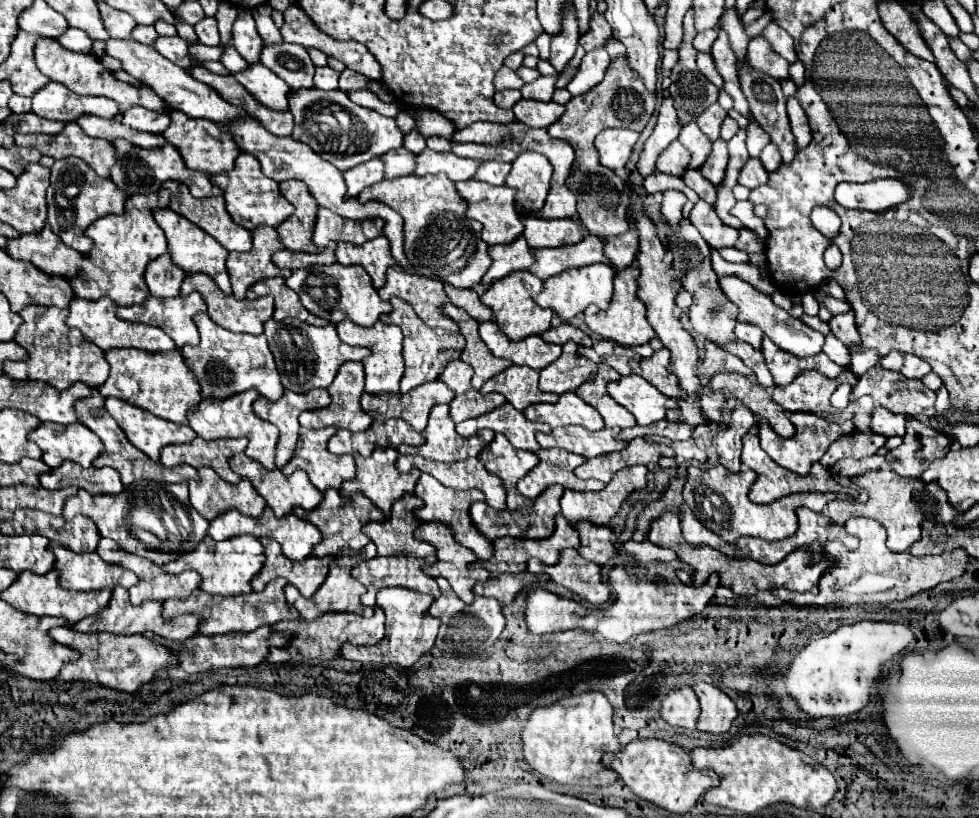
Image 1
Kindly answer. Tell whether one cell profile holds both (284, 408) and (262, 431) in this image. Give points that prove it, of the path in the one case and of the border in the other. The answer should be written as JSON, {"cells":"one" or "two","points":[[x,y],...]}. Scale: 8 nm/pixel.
{"cells":"two","points":[[260,397],[252,404],[254,414],[258,418],[262,418],[262,420],[271,422],[279,430],[275,457],[276,469]]}

